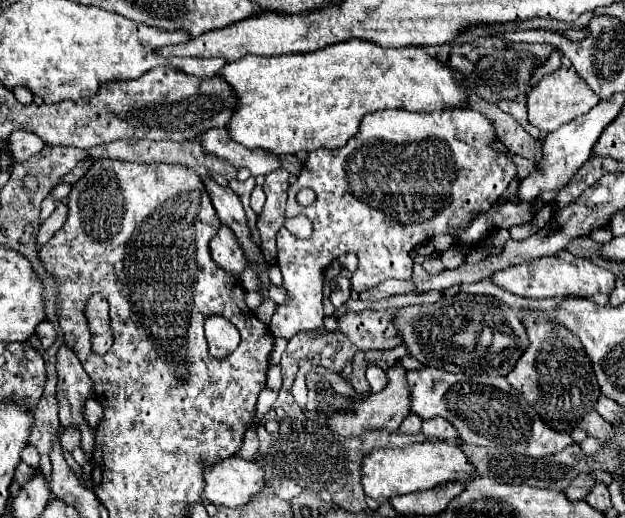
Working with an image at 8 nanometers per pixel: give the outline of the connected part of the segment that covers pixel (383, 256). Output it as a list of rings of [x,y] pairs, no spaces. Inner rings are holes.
[[[472,108],[444,110],[442,114],[380,110],[362,120],[358,134],[350,138],[346,146],[338,150],[310,152],[308,156],[332,156],[332,180],[330,170],[324,174],[324,166],[320,164],[316,170],[310,170],[310,176],[306,176],[304,182],[300,176],[288,190],[286,218],[304,214],[312,220],[314,232],[306,240],[292,236],[284,226],[278,232],[278,268],[290,300],[284,306],[278,306],[270,322],[270,332],[282,338],[292,338],[298,330],[314,330],[322,326],[322,272],[340,254],[354,252],[358,256],[358,270],[352,274],[352,290],[356,294],[370,290],[388,278],[408,280],[414,264],[410,252],[418,244],[434,238],[436,234],[450,234],[456,238],[470,226],[474,216],[488,212],[516,178],[516,164],[512,162],[512,156],[494,148],[496,140],[498,136],[492,120]],[[304,186],[310,186],[316,192],[316,202],[308,208],[296,202],[296,192]]]

